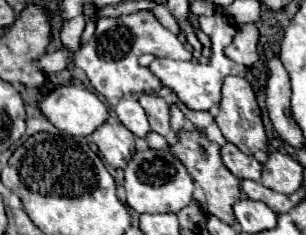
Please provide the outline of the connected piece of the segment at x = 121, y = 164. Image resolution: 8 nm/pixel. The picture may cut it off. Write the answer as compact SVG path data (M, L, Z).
M121 122L101 124L91 140L97 144L103 160L113 168L125 168L135 154L135 136Z

